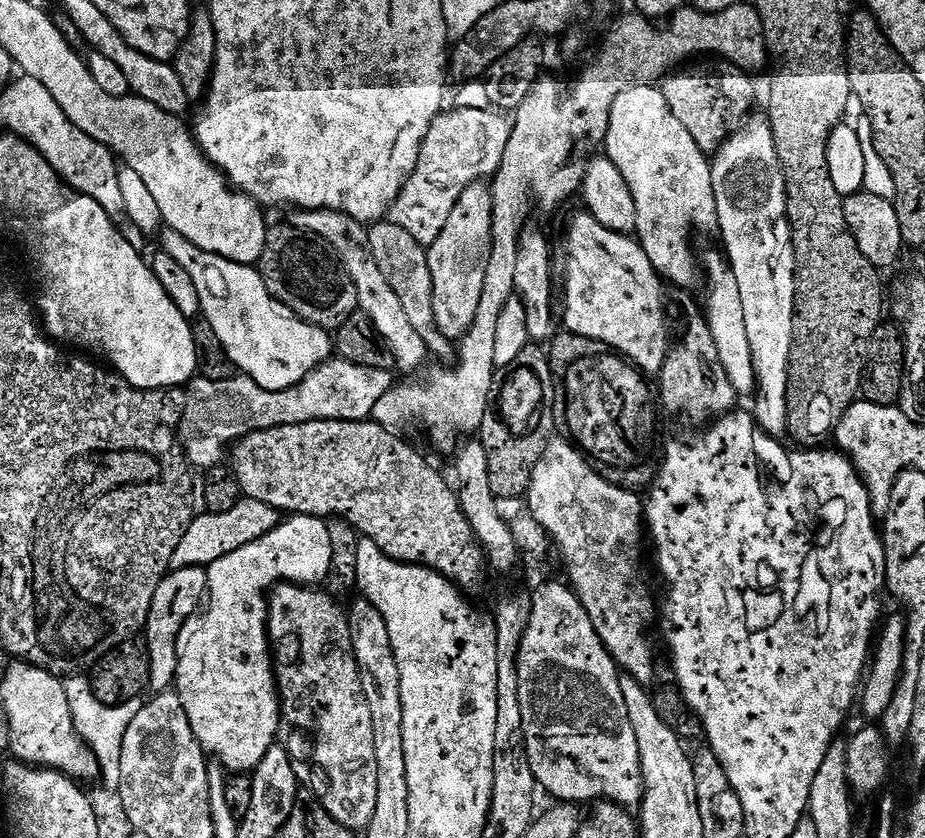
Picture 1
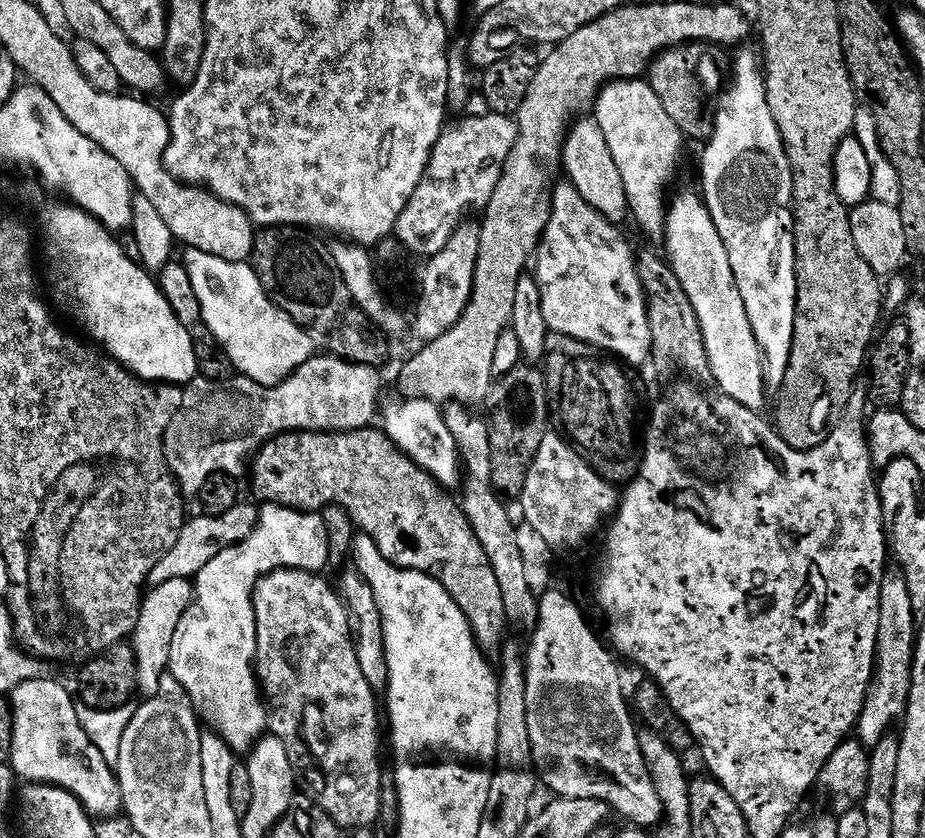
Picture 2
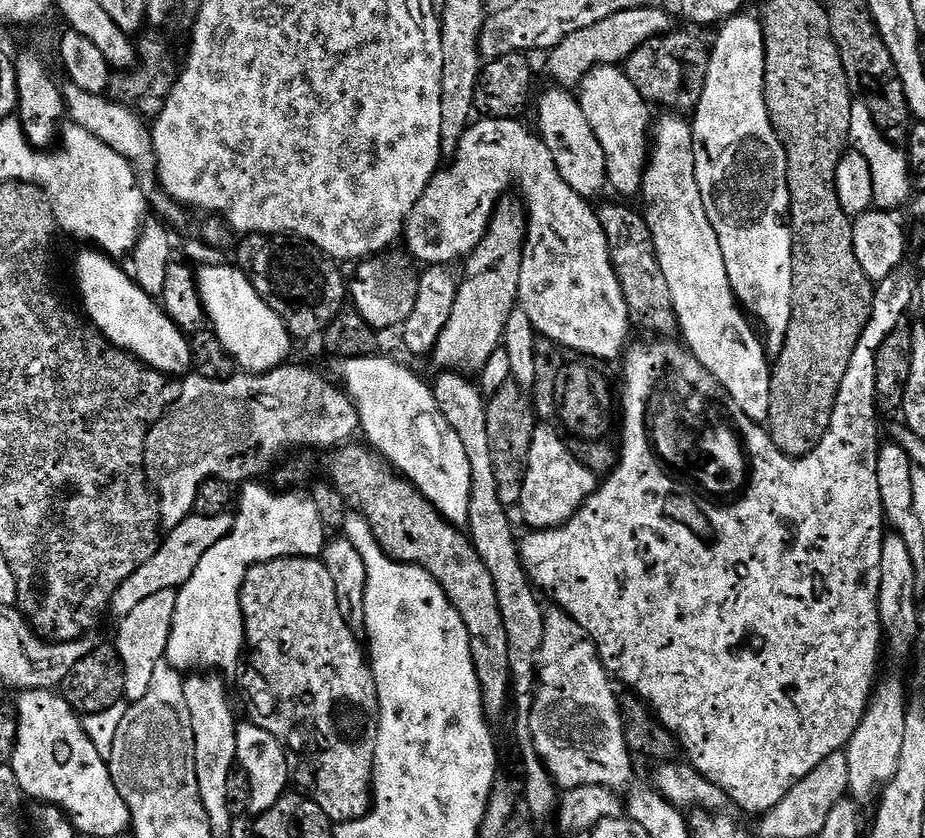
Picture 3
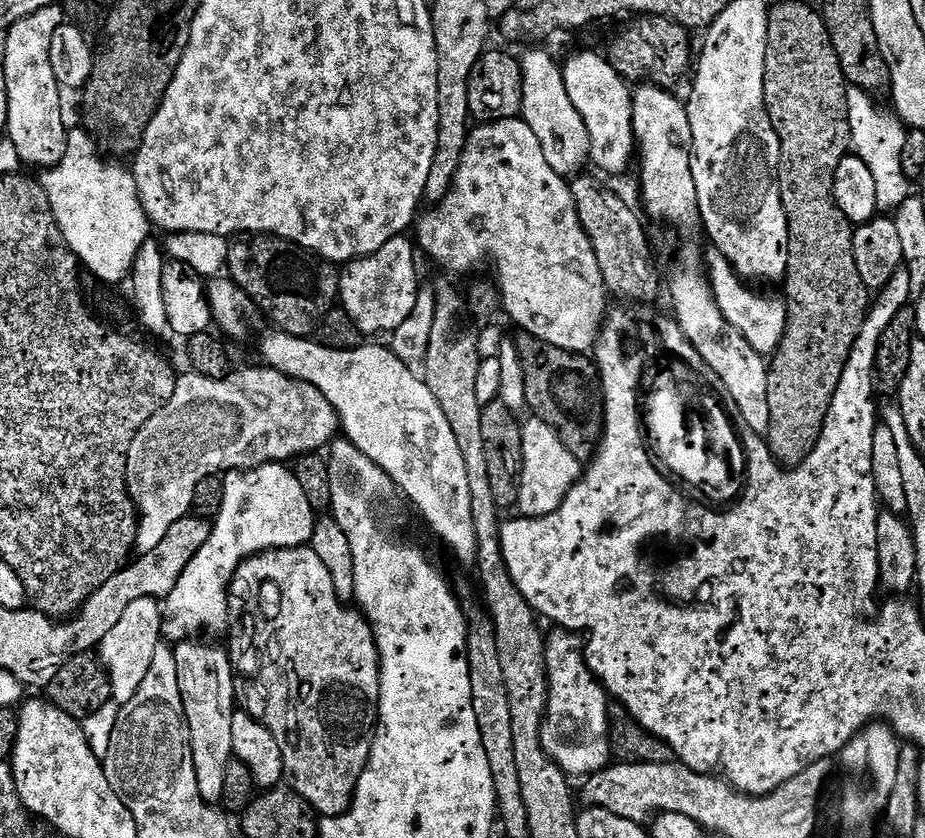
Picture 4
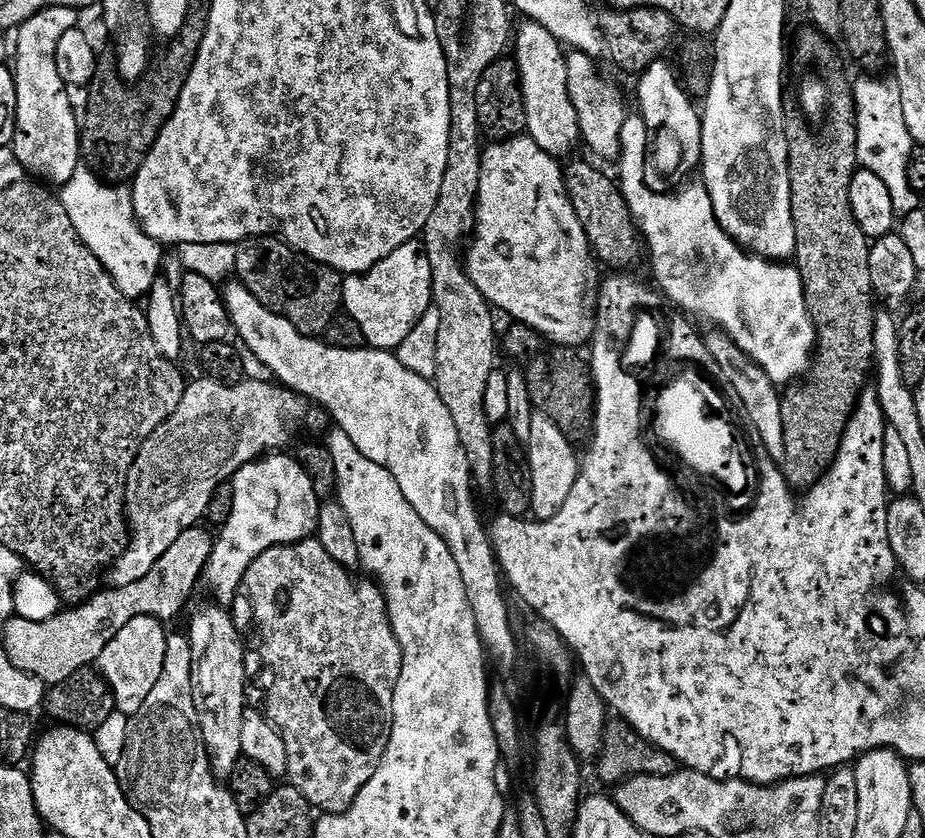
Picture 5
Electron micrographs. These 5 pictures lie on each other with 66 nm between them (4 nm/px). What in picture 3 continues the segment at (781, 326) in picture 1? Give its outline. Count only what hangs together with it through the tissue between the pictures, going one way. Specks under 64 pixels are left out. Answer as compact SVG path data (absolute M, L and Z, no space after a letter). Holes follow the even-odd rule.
M748 15L729 16L719 25L716 45L713 43L710 48L702 98L696 104L690 123L698 190L702 190L702 206L706 206L710 226L714 226L714 234L718 234L718 246L722 246L722 258L726 262L732 292L745 313L754 320L756 316L755 323L762 332L764 327L766 351L769 357L775 358L786 342L792 313L792 203L786 150L774 130L764 97L764 25L757 17L755 20Z

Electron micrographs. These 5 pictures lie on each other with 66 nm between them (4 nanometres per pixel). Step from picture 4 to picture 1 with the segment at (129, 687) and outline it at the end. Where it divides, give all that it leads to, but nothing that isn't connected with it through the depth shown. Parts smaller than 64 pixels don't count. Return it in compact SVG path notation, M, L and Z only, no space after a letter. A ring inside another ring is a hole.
M177 568L169 571L154 590L154 602L150 606L148 623L142 633L143 643L148 646L150 678L148 683L153 693L169 691L176 682L178 654L176 643L184 623L201 611L208 595L208 573L204 568Z

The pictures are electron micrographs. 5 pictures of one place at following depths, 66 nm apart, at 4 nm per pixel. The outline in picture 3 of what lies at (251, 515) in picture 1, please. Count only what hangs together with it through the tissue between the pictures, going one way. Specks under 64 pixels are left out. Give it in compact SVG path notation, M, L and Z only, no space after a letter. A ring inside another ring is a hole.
M193 514L178 526L174 526L161 539L150 562L142 562L142 566L138 566L138 570L134 570L134 574L130 574L130 578L126 578L126 582L122 582L122 586L118 586L118 590L112 596L111 615L122 618L126 614L130 614L130 610L134 610L134 606L138 606L138 602L146 602L146 598L150 598L150 594L159 594L162 590L179 590L190 578L190 574L194 574L202 554L206 554L206 550L210 550L210 546L218 546L218 542L222 538L226 538L226 534L230 534L232 521L233 517L228 514L223 516Z

